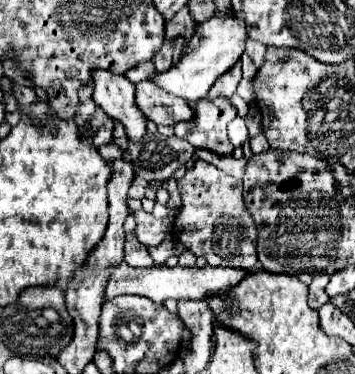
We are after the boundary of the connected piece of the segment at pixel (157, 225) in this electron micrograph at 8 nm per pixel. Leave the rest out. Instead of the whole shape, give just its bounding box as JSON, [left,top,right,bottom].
[133,210,173,246]

